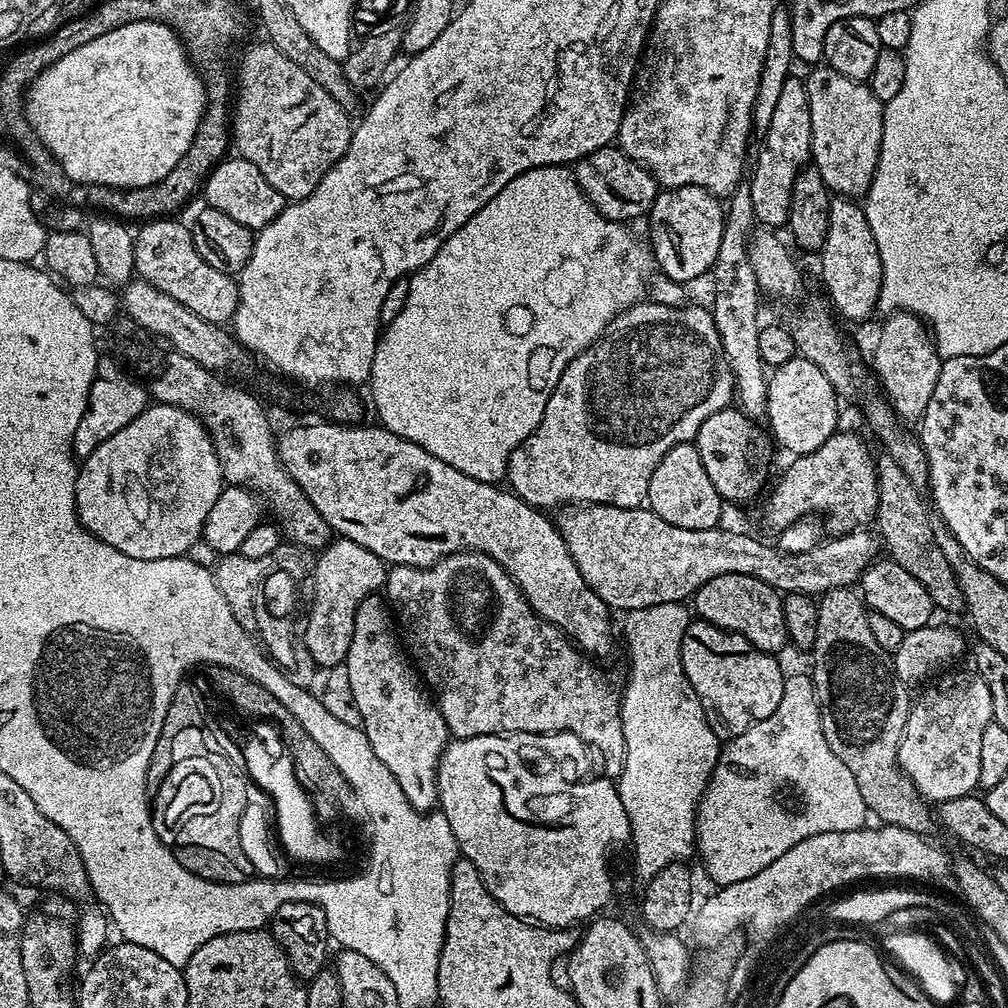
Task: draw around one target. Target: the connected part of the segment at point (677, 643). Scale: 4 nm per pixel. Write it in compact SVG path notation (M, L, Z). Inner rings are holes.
M662 602L658 606L646 606L642 610L634 610L623 617L624 636L628 639L628 685L622 688L620 697L620 717L622 718L622 734L626 738L626 766L622 766L622 774L618 778L616 789L622 798L622 810L626 810L626 818L630 822L630 848L636 851L636 876L640 882L647 882L660 873L663 868L677 862L687 861L688 855L693 855L696 847L696 812L700 809L700 802L704 799L704 792L708 788L708 779L712 776L714 766L720 757L722 742L710 730L710 722L706 722L706 714L702 710L702 702L698 694L694 694L694 686L686 678L682 670L682 638L686 634L690 623L690 612L684 609L683 603Z

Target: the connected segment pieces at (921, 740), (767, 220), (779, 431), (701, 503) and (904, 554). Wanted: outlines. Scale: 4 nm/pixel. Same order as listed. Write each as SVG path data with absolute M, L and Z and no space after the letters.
M948 670L937 675L935 679L919 689L920 697L917 695L913 699L912 709L906 718L906 730L902 734L902 742L898 750L901 770L912 780L920 795L929 802L962 798L977 791L980 782L978 753L980 753L982 734L986 726L993 723L990 686L986 686L979 672L952 671L956 670Z
M796 74L789 75L788 80L782 86L782 94L778 98L778 106L774 106L774 118L770 118L770 126L763 133L764 145L760 148L760 157L756 160L756 169L751 169L750 179L750 202L754 202L754 214L761 225L776 230L787 225L790 214L790 194L794 190L794 178L809 163L812 155L812 131L810 130L810 102L808 101L808 86L803 79Z
M798 354L768 376L766 421L772 427L770 436L786 451L792 452L793 457L818 450L822 442L832 437L833 432L837 431L836 423L841 407L834 386L830 386L830 378L826 378L826 374L822 374L822 370L805 356Z
M695 443L679 444L666 450L662 462L658 462L654 474L650 474L646 504L658 518L666 518L666 522L682 526L682 530L706 530L721 523L722 501L718 490L714 490L714 482L710 482L710 474L706 474L706 466L702 466Z
M882 452L881 455L879 453L875 461L879 502L874 525L876 524L879 530L877 533L889 557L908 574L918 579L939 611L941 608L944 612L963 613L965 607L961 588L956 582L950 562L946 559L943 545L939 538L936 538L933 517L925 497L923 500L920 494L919 485L903 473L902 468L894 462L893 456L887 452Z

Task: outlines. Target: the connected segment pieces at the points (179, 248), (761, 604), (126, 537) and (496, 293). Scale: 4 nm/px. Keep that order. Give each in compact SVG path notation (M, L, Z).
M157 218L139 225L134 232L136 245L134 246L134 262L136 263L135 275L139 279L150 282L162 294L170 294L174 302L182 302L186 310L194 310L198 318L206 318L206 322L227 325L236 314L236 308L240 305L240 286L239 283L229 273L222 270L214 270L210 262L202 259L202 254L194 250L192 233L187 223L179 224L176 218Z
M722 574L718 578L710 578L710 582L696 592L694 603L695 615L699 619L744 636L763 652L779 653L779 648L789 643L781 593L758 578L746 574Z
M152 402L130 426L122 426L94 454L83 457L76 474L76 513L84 531L93 532L130 558L174 558L185 555L187 548L201 539L206 514L210 514L224 483L215 446L199 417L186 409Z
M546 166L531 168L518 178L506 182L470 222L466 222L430 258L424 268L411 273L408 280L406 306L402 306L402 314L394 318L383 329L377 339L372 363L372 404L380 415L379 423L386 430L422 446L434 458L442 458L446 466L454 466L454 470L462 470L462 474L470 474L478 482L499 485L508 475L508 459L515 448L528 437L542 422L542 414L546 410L546 402L550 402L550 394L554 386L558 386L558 378L562 378L562 370L566 370L569 362L582 350L586 350L604 332L604 327L618 313L626 310L631 304L641 303L646 296L646 285L652 279L654 261L651 247L643 239L640 240L631 232L627 223L619 220L608 220L582 194L576 185L573 169L568 166Z

